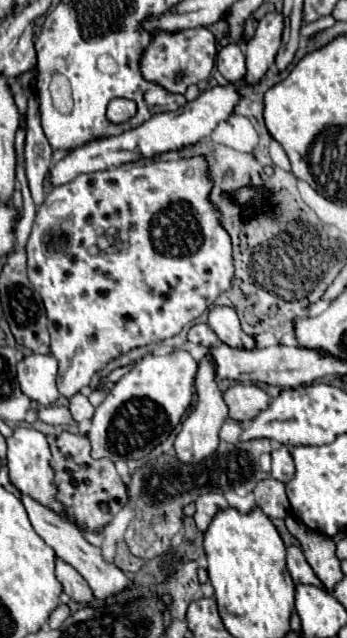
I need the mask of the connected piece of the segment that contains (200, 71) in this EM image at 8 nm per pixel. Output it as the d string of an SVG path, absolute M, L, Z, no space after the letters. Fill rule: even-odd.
M208 28L178 30L172 34L158 34L144 48L140 70L144 80L162 86L170 94L184 94L190 84L200 86L210 78L216 60L216 40Z

